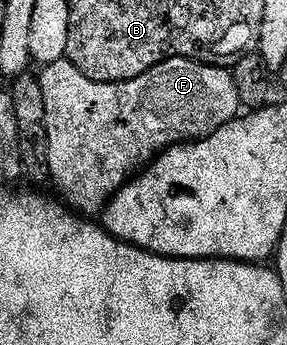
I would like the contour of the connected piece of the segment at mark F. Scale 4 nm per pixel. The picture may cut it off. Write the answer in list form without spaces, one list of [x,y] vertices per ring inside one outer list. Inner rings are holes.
[[[186,56],[162,60],[152,66],[152,70],[140,74],[140,78],[119,84],[96,82],[80,74],[73,62],[65,58],[45,65],[41,69],[40,79],[48,130],[50,180],[62,191],[61,199],[73,211],[90,218],[97,217],[115,192],[130,183],[167,148],[203,140],[205,136],[220,130],[220,126],[236,119],[242,108],[236,94],[234,73],[229,67],[214,62],[190,60]]]

